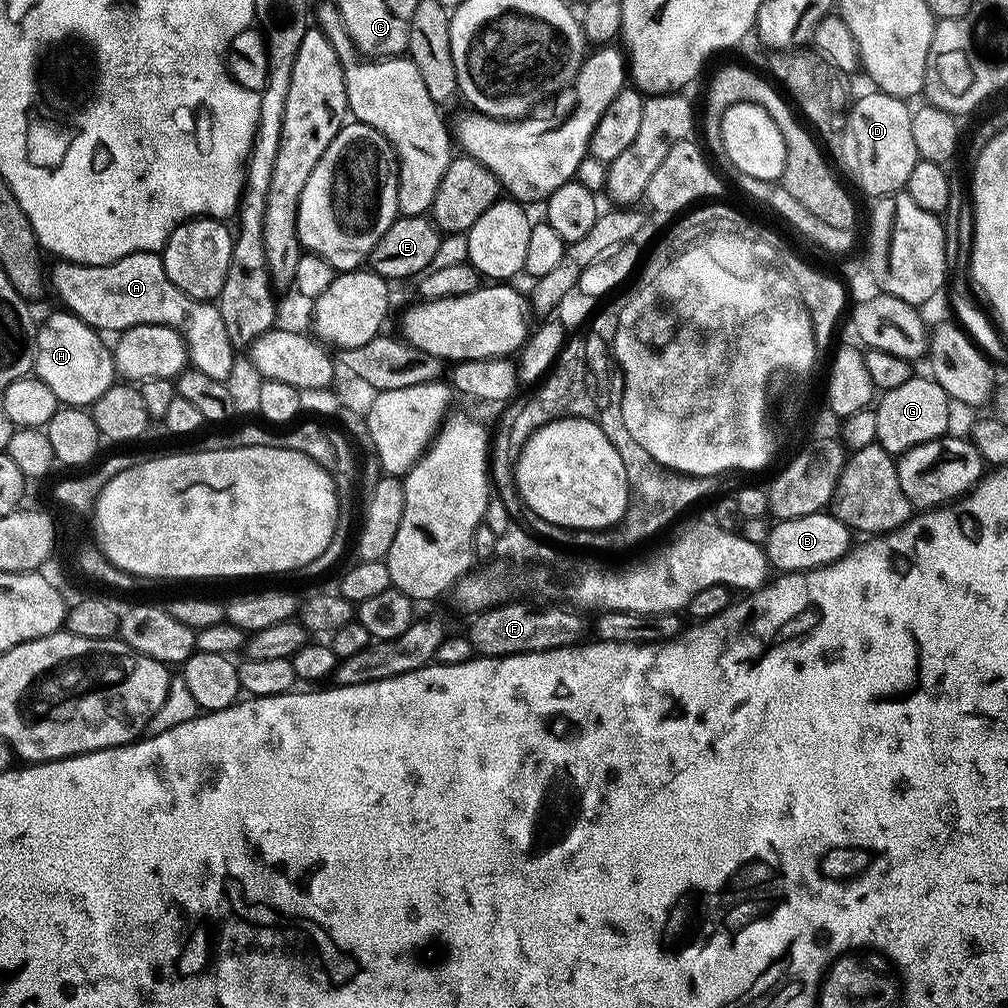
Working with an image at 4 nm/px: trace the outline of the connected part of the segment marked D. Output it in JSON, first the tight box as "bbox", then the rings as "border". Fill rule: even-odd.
{"bbox":[846,90,918,197],"border":[[[871,90],[860,101],[853,103],[851,105],[850,111],[846,116],[846,128],[852,131],[852,144],[856,147],[856,180],[860,183],[860,188],[868,196],[888,196],[891,197],[893,194],[901,191],[907,185],[908,179],[910,178],[910,170],[914,170],[916,161],[918,159],[916,154],[916,147],[914,146],[914,130],[912,129],[912,113],[913,109],[911,107],[907,108],[905,101],[899,96],[891,96],[885,92],[879,90]]]}

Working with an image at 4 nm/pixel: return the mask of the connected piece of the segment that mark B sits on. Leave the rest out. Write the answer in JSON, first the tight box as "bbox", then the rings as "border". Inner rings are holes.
{"bbox":[762,511,854,573],"border":[[[827,511],[806,514],[802,518],[776,520],[768,529],[768,541],[762,546],[769,565],[777,573],[808,572],[812,568],[825,568],[835,560],[848,555],[854,544],[853,533],[837,516]]]}

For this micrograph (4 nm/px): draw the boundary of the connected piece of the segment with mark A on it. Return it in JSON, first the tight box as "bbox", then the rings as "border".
{"bbox":[50,252,238,381],"border":[[[135,252],[113,264],[73,264],[71,262],[56,262],[50,270],[50,284],[56,287],[65,309],[84,320],[88,325],[105,333],[119,334],[139,324],[161,324],[173,328],[184,339],[188,348],[188,359],[191,367],[202,370],[210,378],[231,381],[232,371],[236,368],[238,350],[230,342],[230,334],[226,334],[226,322],[222,322],[222,314],[215,303],[206,300],[190,298],[170,278],[164,269],[164,261],[154,252]]]}

